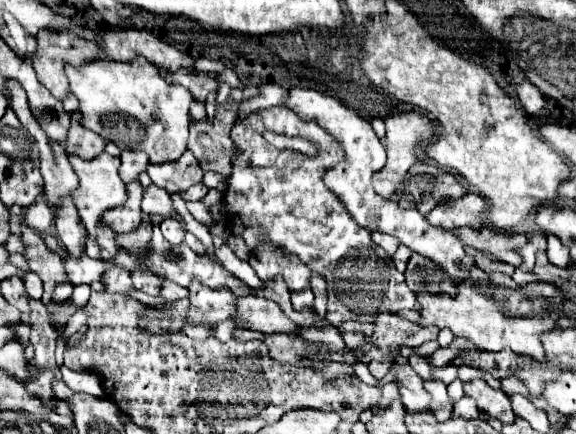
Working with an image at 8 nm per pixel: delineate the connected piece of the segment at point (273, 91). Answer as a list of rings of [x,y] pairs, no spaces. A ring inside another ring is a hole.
[[[273,82],[260,86],[260,96],[258,98],[242,102],[240,118],[246,118],[248,114],[252,114],[256,110],[264,110],[264,108],[270,108],[270,106],[276,106],[276,104],[284,104],[286,102],[286,92],[288,92],[286,88],[276,86]]]

